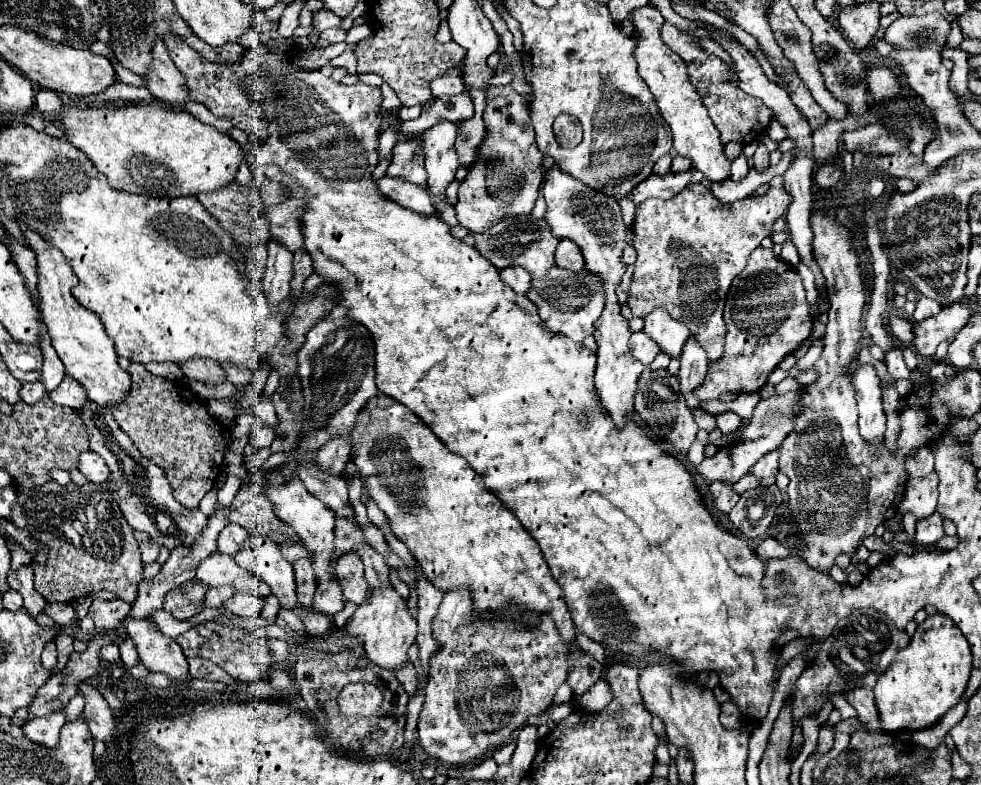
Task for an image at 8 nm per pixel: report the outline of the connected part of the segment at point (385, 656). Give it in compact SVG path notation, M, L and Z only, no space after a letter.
M368 585L368 599L360 603L356 613L350 617L348 631L356 633L362 639L368 659L386 669L400 667L408 661L406 651L414 643L414 637L418 633L416 619L410 615L404 597L400 597L392 585L380 585L380 587Z

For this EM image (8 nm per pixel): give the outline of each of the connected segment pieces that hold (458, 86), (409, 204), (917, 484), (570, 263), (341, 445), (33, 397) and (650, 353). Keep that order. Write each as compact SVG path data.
M462 65L448 69L444 75L436 77L432 81L432 95L442 97L442 95L458 95L464 91L464 77L462 77Z
M382 177L376 181L378 185L378 191L394 201L396 205L400 207L406 207L410 211L418 211L420 215L432 215L434 213L434 207L432 207L432 201L428 197L428 191L414 185L414 183L408 183L404 179L392 179L392 177Z
M936 473L924 477L924 479L908 479L904 499L900 503L900 513L912 513L916 519L924 519L936 511L936 499L938 499L938 477Z
M562 239L556 249L556 265L568 271L582 271L584 259L582 259L580 247L568 239Z
M330 441L318 451L316 463L320 463L322 471L336 471L336 475L342 475L350 457L348 449L350 447L344 441Z
M34 381L34 383L24 383L22 389L20 389L20 399L24 403L36 403L40 401L42 397L46 397L46 387L42 381Z
M634 331L630 337L630 353L642 361L642 363L652 363L654 357L658 355L660 347L656 347L656 343L652 343L652 339L648 339L648 335L644 335L644 331Z

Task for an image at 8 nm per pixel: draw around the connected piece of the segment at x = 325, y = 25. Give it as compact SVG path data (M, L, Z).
M322 9L320 13L314 13L314 21L312 21L312 29L314 31L324 31L324 29L330 29L330 27L340 27L342 25L342 19L340 17L334 17L328 9Z

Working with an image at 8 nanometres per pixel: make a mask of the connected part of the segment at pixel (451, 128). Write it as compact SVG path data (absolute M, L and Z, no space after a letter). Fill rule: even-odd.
M440 119L436 125L420 133L420 137L424 139L428 185L430 191L438 197L444 197L446 187L454 179L458 169L458 155L454 149L456 135L456 123L446 119Z

